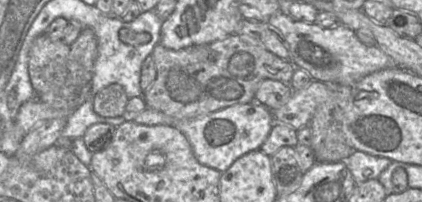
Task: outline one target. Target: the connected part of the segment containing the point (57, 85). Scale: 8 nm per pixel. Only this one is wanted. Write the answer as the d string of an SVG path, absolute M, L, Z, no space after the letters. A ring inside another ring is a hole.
M83 28L72 44L52 40L46 33L37 37L29 51L29 76L36 98L48 106L73 112L91 93L97 38L91 28Z

